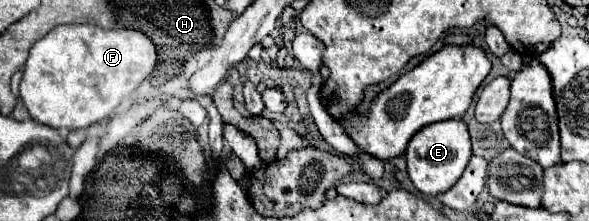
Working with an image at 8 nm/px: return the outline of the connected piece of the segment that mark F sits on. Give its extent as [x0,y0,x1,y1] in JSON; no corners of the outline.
[20,24,158,128]

